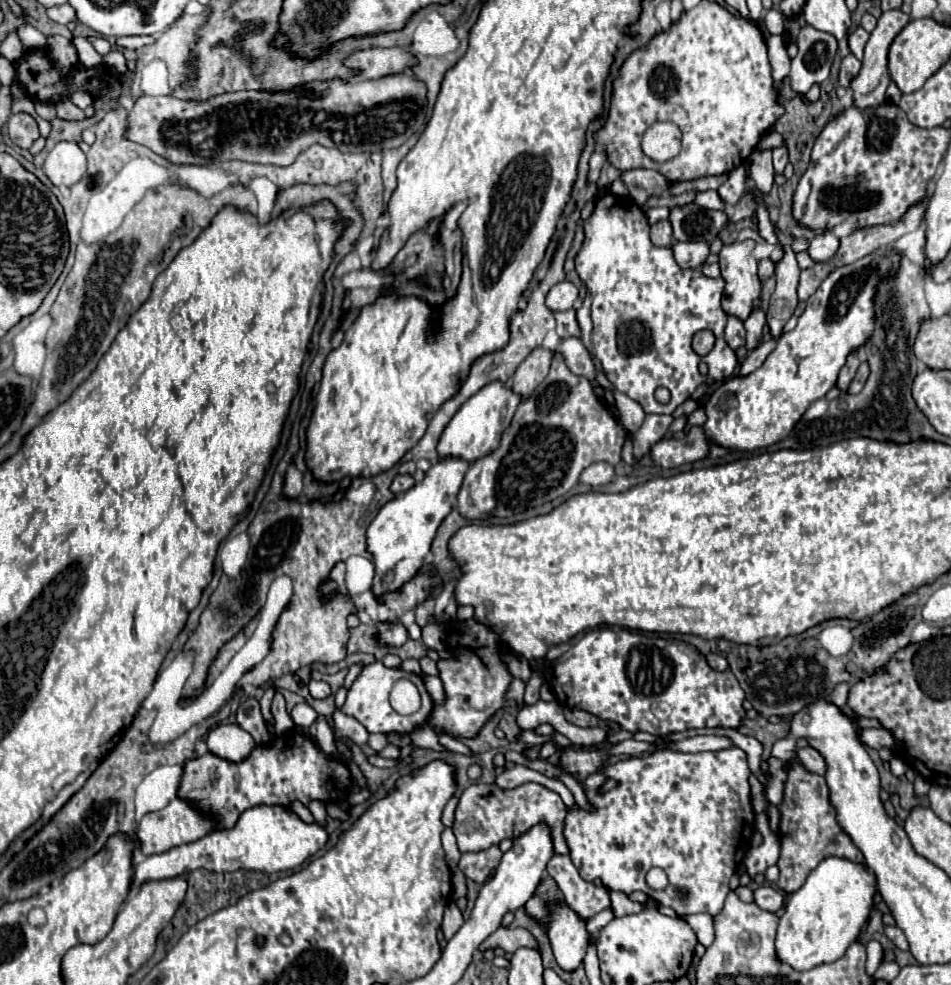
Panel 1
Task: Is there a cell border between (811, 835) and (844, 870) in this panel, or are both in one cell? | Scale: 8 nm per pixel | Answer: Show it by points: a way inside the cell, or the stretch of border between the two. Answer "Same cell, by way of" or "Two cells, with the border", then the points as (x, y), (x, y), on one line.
Two cells, with the border (803, 884), (811, 874), (811, 871), (814, 871), (819, 866), (819, 863), (823, 862), (823, 859), (836, 857), (848, 859), (853, 863), (866, 866)

